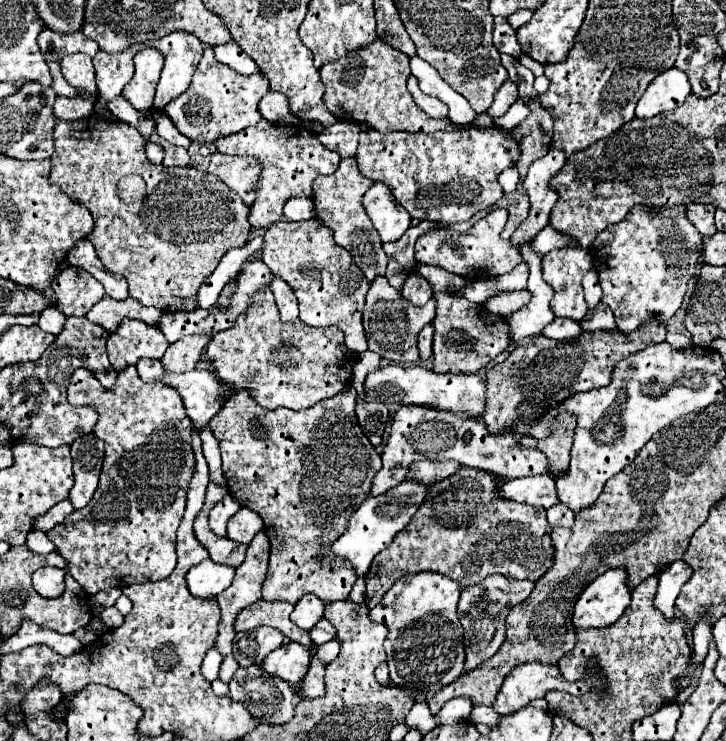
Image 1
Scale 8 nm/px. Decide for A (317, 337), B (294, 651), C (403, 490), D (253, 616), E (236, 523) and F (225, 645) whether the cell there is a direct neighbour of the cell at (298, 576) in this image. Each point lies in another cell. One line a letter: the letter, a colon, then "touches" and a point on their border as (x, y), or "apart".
A: touches (287, 407)
B: apart
C: touches (341, 535)
D: touches (278, 600)
E: touches (256, 513)
F: touches (268, 562)

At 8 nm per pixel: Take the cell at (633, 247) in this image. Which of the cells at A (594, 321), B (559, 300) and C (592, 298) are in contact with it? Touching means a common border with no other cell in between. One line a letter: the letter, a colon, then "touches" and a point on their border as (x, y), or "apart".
A: touches (612, 312)
B: touches (592, 257)
C: touches (599, 283)

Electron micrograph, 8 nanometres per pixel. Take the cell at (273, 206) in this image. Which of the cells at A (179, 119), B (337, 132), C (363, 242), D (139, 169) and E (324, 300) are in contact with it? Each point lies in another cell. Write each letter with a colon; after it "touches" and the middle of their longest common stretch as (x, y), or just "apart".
A: touches (238, 131)
B: touches (327, 147)
C: touches (324, 175)
D: touches (248, 219)
E: touches (272, 224)

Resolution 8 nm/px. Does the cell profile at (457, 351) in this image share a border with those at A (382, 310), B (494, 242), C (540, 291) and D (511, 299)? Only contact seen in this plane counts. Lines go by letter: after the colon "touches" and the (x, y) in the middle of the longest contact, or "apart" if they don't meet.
A: touches (435, 308)
B: touches (444, 270)
C: touches (508, 331)
D: touches (492, 312)

